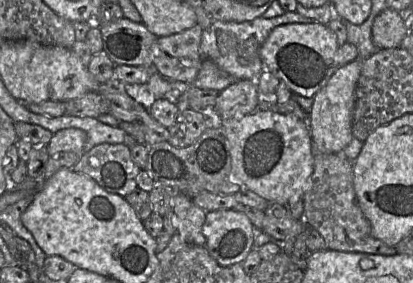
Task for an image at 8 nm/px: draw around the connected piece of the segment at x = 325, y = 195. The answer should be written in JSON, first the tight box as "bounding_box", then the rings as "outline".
{"bounding_box":[303,144,396,255],"outline":[[[313,144],[314,171],[303,195],[304,221],[312,229],[317,230],[325,239],[328,249],[361,252],[380,255],[394,255],[396,246],[390,246],[372,235],[371,225],[359,206],[354,189],[353,162],[348,160],[343,152],[328,154],[316,149]]]}

